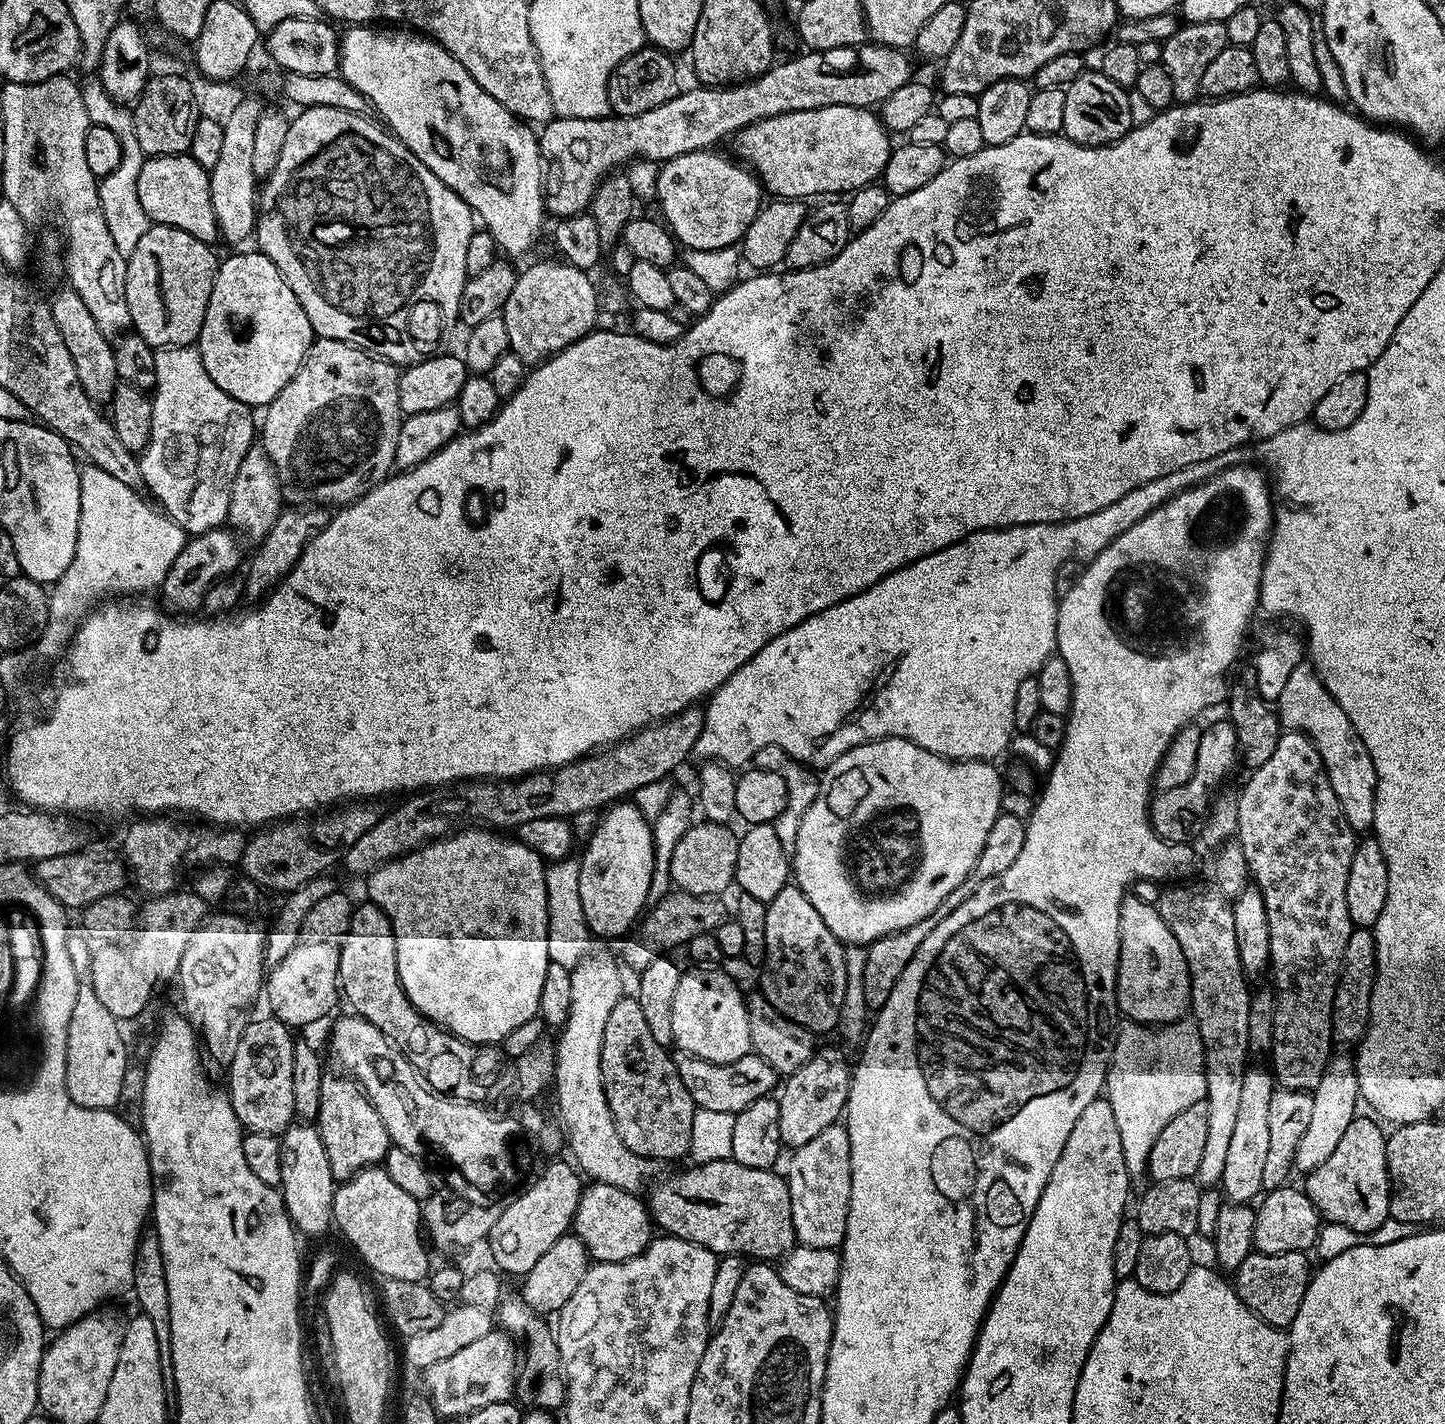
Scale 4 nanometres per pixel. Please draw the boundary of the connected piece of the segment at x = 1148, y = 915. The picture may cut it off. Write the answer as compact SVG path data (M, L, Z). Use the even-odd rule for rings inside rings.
M1134 894L1125 895L1122 906L1120 907L1120 964L1116 968L1116 1006L1121 1013L1124 1012L1129 1021L1145 1026L1171 1026L1181 1019L1183 1012L1189 1011L1192 1002L1192 983L1190 982L1190 974L1188 973L1188 963L1182 954L1182 946L1178 946L1178 938L1174 938L1174 934L1170 930L1170 926L1166 926L1166 922L1162 918L1159 907L1154 904L1142 902Z

